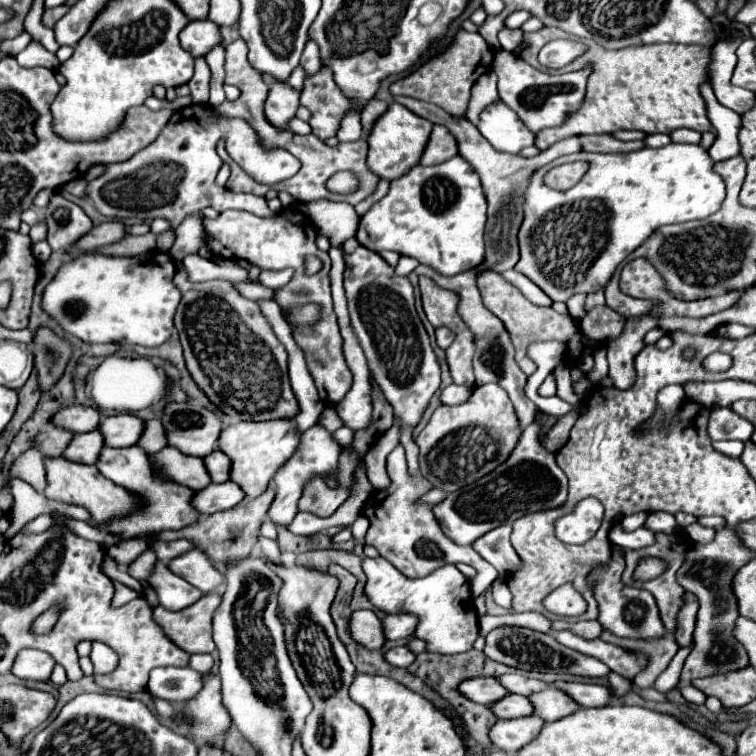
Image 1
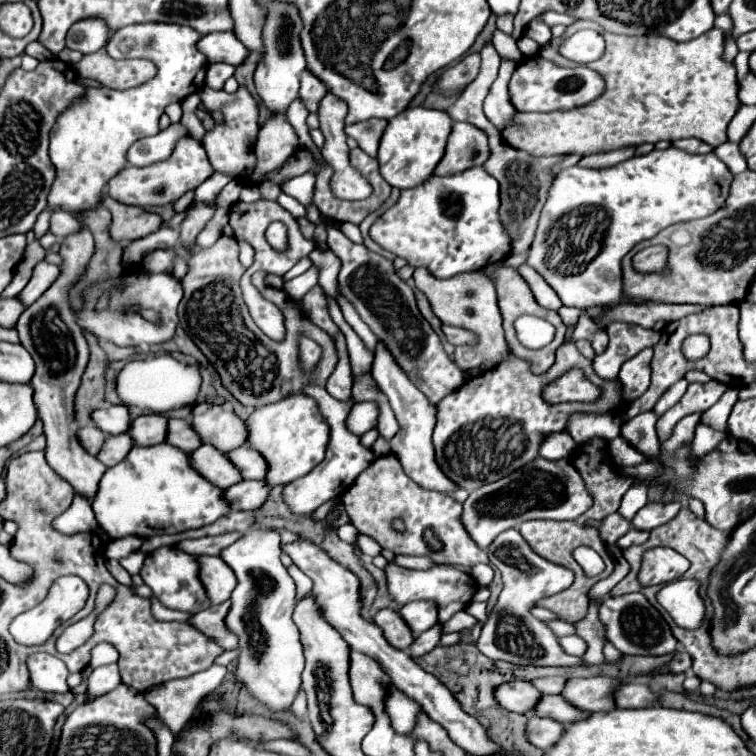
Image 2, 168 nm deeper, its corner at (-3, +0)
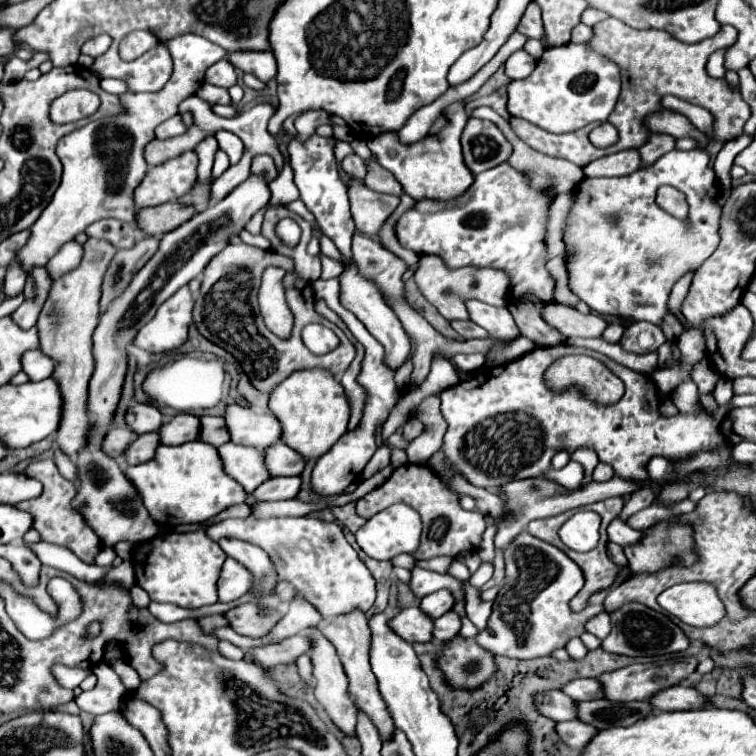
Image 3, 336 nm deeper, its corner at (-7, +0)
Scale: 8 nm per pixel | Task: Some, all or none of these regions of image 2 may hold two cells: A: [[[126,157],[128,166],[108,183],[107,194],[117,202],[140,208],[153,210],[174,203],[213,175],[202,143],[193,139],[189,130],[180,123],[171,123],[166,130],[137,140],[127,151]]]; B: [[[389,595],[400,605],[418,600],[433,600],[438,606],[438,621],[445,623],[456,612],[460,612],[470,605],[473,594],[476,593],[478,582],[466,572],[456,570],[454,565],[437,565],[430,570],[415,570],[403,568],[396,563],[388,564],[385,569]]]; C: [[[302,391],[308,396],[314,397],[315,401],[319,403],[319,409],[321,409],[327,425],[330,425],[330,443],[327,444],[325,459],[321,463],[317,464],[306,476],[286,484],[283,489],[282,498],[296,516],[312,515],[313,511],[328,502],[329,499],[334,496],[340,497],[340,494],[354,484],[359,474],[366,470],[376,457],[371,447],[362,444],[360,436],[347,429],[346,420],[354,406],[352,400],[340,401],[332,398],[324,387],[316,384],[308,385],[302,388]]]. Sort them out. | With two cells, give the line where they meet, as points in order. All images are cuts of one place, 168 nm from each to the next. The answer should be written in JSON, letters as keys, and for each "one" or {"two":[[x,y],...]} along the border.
{"A":{"two":[[189,136],[183,137],[165,159],[143,166],[128,165]]},"B":"one","C":"one"}

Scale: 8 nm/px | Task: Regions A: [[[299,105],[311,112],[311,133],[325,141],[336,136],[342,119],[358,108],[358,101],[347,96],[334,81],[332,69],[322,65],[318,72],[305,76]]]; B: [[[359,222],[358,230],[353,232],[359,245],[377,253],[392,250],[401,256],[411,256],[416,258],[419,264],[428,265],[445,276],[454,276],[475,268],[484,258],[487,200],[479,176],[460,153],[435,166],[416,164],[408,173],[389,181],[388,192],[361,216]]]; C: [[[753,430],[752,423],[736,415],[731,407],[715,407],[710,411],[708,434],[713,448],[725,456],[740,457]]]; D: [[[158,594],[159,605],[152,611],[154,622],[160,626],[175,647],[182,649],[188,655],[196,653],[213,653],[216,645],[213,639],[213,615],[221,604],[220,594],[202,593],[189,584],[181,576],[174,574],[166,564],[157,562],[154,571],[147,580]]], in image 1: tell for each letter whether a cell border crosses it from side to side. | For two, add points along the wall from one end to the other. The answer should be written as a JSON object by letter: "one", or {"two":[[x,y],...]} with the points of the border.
{"A":"one","B":"one","C":{"two":[[713,441],[740,439],[745,442]]},"D":{"two":[[203,594],[193,603],[181,609],[172,610],[159,605]]}}

